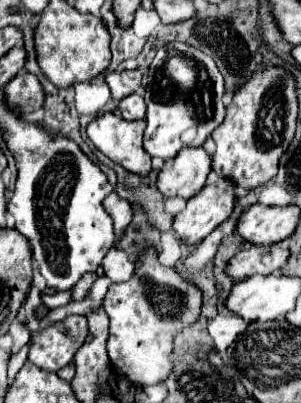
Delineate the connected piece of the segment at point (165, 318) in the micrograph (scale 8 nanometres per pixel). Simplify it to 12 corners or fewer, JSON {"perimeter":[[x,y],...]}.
{"perimeter":[[154,249],[110,285],[106,349],[136,385],[164,381],[200,291]]}

